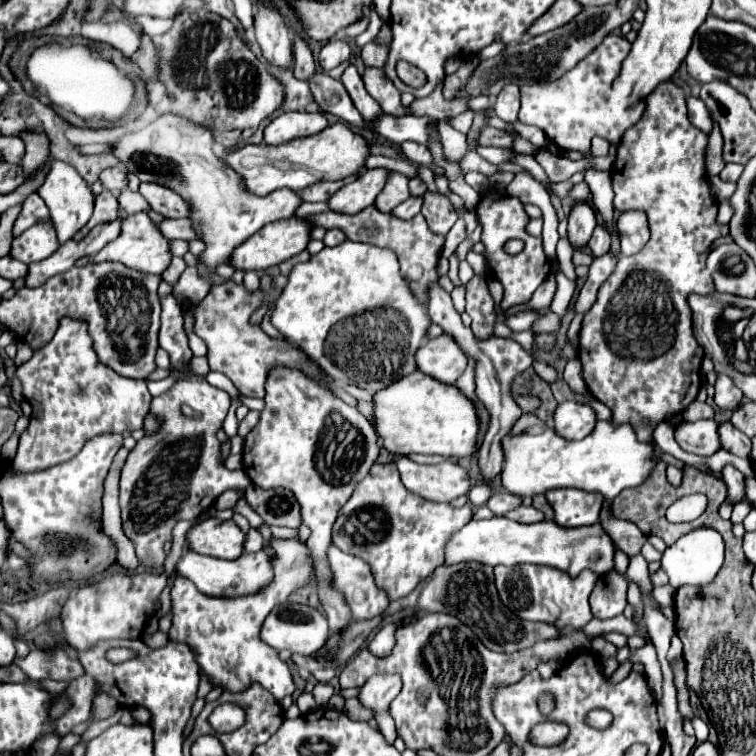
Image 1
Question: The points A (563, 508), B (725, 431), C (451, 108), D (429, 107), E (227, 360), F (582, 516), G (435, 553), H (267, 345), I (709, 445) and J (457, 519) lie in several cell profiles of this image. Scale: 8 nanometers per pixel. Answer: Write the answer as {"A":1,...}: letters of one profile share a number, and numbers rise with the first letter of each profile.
{"A":1,"B":2,"C":3,"D":3,"E":4,"F":1,"G":5,"H":4,"I":6,"J":5}

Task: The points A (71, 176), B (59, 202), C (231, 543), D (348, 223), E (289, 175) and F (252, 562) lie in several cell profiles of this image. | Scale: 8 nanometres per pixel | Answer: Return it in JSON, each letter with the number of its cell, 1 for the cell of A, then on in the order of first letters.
{"A":1,"B":1,"C":2,"D":3,"E":4,"F":5}

